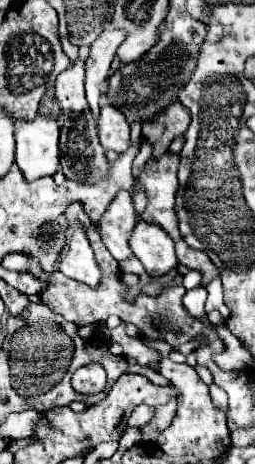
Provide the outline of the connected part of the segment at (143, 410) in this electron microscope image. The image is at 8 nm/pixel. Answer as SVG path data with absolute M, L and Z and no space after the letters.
M139 405L139 407L137 407L133 413L131 413L131 417L129 417L129 425L133 425L133 427L141 429L145 423L149 423L151 415L153 415L153 407Z

